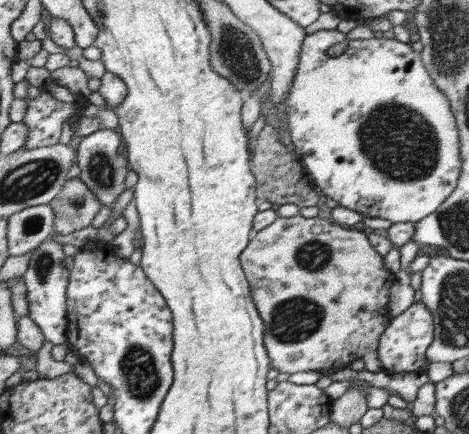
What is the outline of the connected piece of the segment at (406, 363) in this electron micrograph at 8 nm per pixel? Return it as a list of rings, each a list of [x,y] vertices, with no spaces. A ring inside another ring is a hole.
[[[422,301],[414,303],[412,308],[398,317],[392,318],[386,332],[382,334],[379,344],[379,357],[386,372],[404,373],[418,372],[425,369],[430,362],[427,358],[427,351],[436,339],[436,326],[434,316],[430,308]]]

